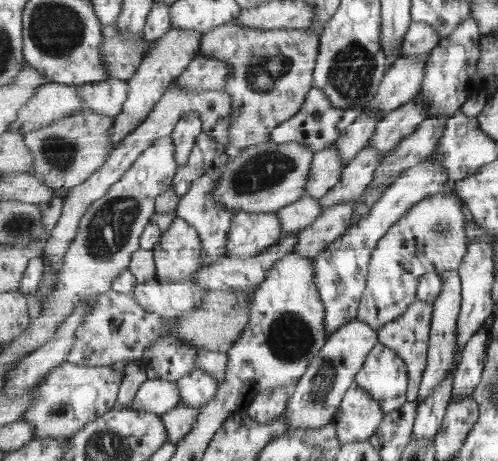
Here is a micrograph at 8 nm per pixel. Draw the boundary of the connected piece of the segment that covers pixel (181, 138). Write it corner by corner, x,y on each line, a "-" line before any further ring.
188,111
180,118
174,129
172,140
176,146
176,162
179,166
188,164
196,140
204,131
204,123
198,111

